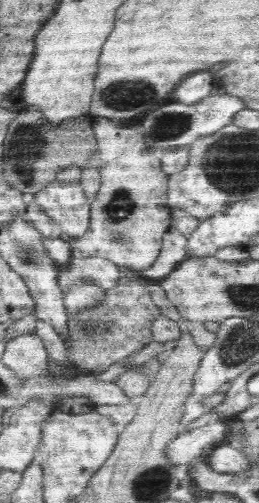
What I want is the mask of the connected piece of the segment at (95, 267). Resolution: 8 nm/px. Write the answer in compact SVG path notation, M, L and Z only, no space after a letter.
M92 257L92 259L74 258L72 261L74 263L66 271L61 270L57 277L61 288L81 284L80 281L94 281L96 285L100 285L104 289L112 289L118 285L118 279L122 277L120 267L106 259L98 259L98 257Z

